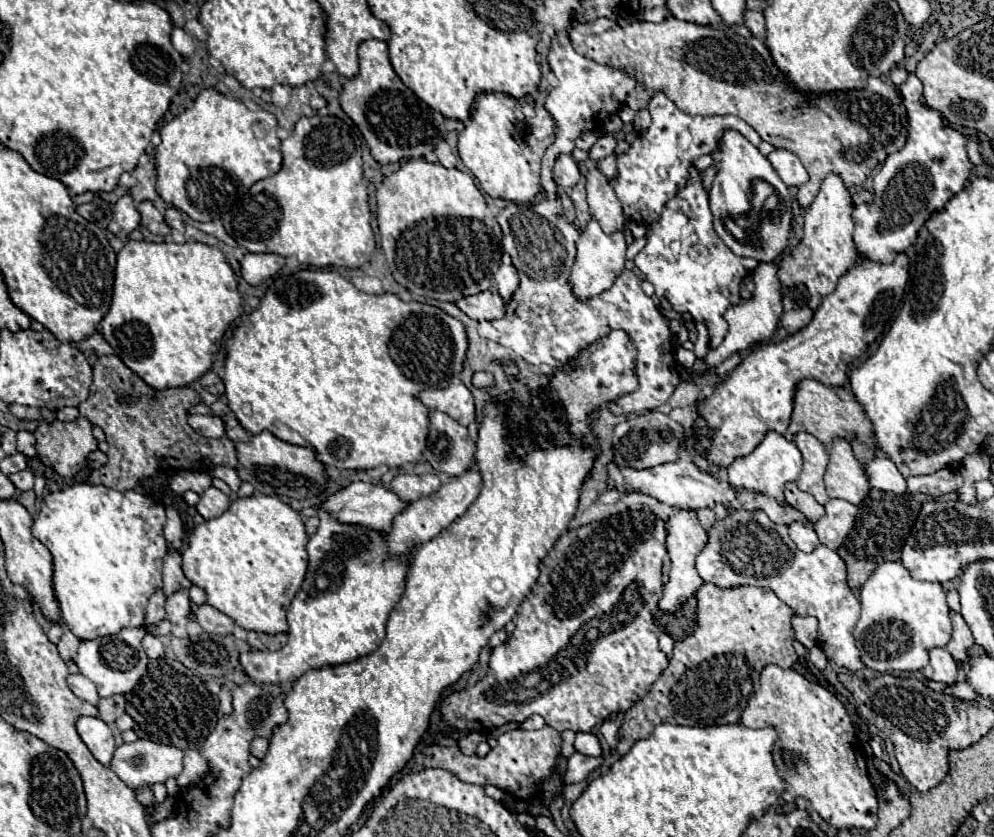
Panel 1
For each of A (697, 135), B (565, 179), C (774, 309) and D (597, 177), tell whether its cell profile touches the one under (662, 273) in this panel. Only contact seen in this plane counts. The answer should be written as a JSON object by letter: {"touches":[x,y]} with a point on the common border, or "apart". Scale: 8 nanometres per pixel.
{"A":{"touches":[673,197]},"B":"apart","C":{"touches":[726,323]},"D":"apart"}

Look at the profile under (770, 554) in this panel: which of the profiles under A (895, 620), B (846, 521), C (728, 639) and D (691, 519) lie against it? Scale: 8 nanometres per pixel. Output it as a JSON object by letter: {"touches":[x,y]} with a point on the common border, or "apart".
{"A":{"touches":[852,633]},"B":{"touches":[830,548]},"C":{"touches":[755,586]},"D":{"touches":[697,555]}}

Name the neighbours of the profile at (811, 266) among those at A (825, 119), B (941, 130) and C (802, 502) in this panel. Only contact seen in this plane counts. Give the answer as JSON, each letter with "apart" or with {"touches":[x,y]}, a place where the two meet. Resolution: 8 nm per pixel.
{"A":{"touches":[822,180]},"B":{"touches":[852,234]},"C":"apart"}

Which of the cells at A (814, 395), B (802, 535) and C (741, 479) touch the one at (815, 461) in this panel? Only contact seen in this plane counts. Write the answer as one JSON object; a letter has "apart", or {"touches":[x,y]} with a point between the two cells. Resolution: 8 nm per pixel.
{"A":{"touches":[812,435]},"B":"apart","C":{"touches":[802,460]}}

